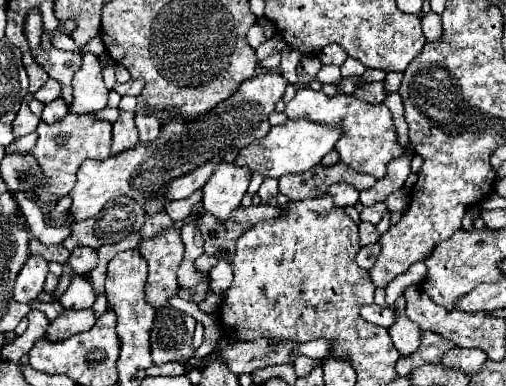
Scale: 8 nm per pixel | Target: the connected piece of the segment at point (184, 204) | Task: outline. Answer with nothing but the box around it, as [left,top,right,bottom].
[164,190,202,222]

